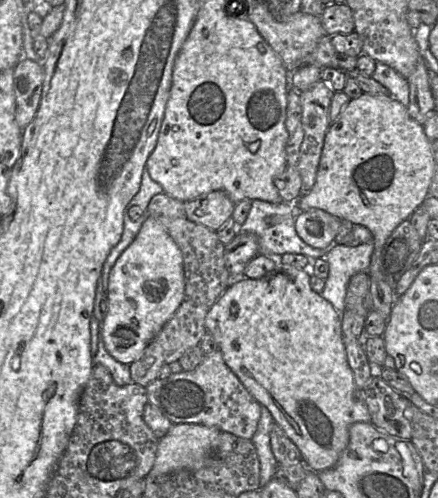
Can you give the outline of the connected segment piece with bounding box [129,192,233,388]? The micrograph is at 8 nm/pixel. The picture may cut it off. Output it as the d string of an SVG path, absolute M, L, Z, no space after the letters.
M164 192L156 194L148 204L147 215L164 226L182 252L185 296L173 316L147 345L140 358L129 365L134 383L145 388L159 378L164 364L179 361L187 350L200 344L207 331L205 318L208 311L233 280L225 261L225 245L219 240L217 232L190 221L185 213L184 202Z

